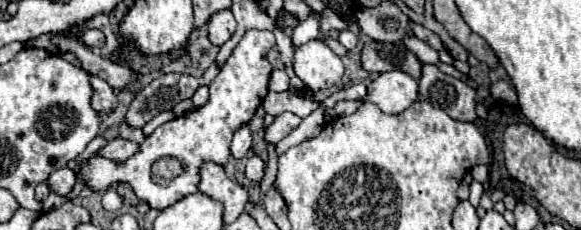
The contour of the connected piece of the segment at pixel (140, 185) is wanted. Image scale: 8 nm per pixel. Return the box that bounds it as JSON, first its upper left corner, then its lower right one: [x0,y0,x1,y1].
[120,29,276,211]

